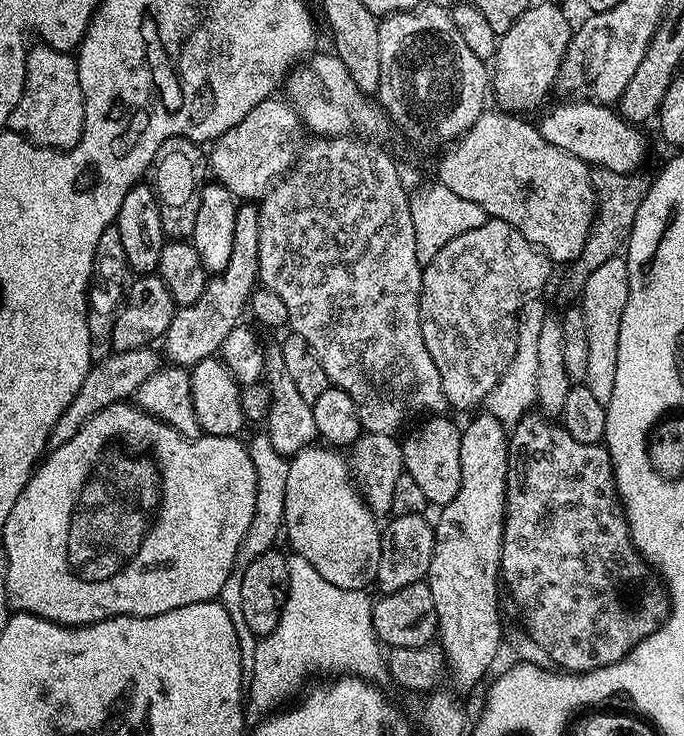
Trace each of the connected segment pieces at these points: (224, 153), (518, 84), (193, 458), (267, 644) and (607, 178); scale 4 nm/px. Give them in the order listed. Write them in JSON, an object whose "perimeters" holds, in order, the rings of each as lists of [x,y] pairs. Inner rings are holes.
{"perimeters":[[[[273,98],[258,102],[238,126],[230,126],[226,134],[222,134],[210,148],[210,176],[215,183],[224,184],[226,190],[236,195],[237,201],[256,202],[263,197],[264,193],[281,179],[293,167],[294,155],[292,156],[292,137],[296,138],[302,129],[302,121],[299,112],[284,98]]],[[[533,2],[527,10],[525,10],[518,19],[513,22],[510,26],[510,30],[506,30],[498,40],[496,45],[496,54],[494,57],[494,65],[496,64],[496,69],[493,67],[490,72],[490,96],[494,101],[496,99],[495,107],[501,112],[511,112],[513,114],[524,114],[527,113],[527,108],[532,108],[548,91],[553,91],[554,85],[556,83],[557,77],[560,76],[560,67],[562,66],[562,58],[566,54],[568,49],[568,43],[572,40],[572,33],[574,31],[573,25],[568,25],[568,16],[559,8],[556,4],[540,4],[540,2]]],[[[132,402],[115,404],[98,414],[94,414],[94,418],[90,418],[86,422],[86,426],[82,426],[82,430],[78,430],[78,434],[74,434],[74,438],[70,438],[70,442],[51,449],[41,459],[36,471],[33,472],[30,479],[28,479],[28,484],[22,490],[22,494],[18,494],[18,502],[14,502],[14,510],[10,510],[10,518],[6,518],[6,526],[2,530],[2,536],[4,536],[2,547],[6,550],[6,560],[8,562],[6,566],[6,586],[8,587],[9,605],[16,612],[28,612],[32,616],[41,616],[44,620],[52,620],[56,624],[83,626],[86,624],[97,624],[99,620],[108,620],[111,616],[157,616],[158,614],[166,614],[170,610],[178,610],[182,606],[197,604],[203,600],[216,600],[219,597],[222,586],[226,586],[228,579],[237,571],[240,547],[246,538],[246,532],[250,530],[250,522],[254,522],[256,470],[254,462],[248,453],[248,444],[242,441],[243,439],[235,436],[205,436],[203,434],[196,440],[191,440],[182,434],[178,434],[178,430],[174,430],[166,422],[162,422],[158,418],[151,416],[150,413],[136,407],[135,403]]],[[[289,555],[288,565],[290,586],[282,618],[271,634],[259,637],[257,644],[260,645],[253,650],[252,660],[250,656],[250,675],[246,680],[249,717],[273,715],[305,687],[307,676],[316,676],[319,672],[359,676],[369,682],[389,679],[386,652],[373,626],[374,602],[369,593],[365,589],[352,591],[334,586],[304,556]]],[[[609,168],[591,169],[592,189],[596,191],[596,216],[592,220],[592,229],[586,238],[586,246],[576,255],[575,260],[567,265],[568,273],[564,276],[564,281],[560,284],[560,296],[564,302],[576,302],[584,295],[584,287],[586,286],[586,278],[590,278],[590,274],[594,274],[594,270],[598,270],[598,266],[602,266],[602,262],[608,262],[610,258],[621,255],[622,249],[627,245],[632,227],[634,226],[634,218],[638,218],[638,206],[642,206],[642,198],[646,198],[649,177],[640,176],[641,174],[633,174],[631,172],[615,172]]]]}

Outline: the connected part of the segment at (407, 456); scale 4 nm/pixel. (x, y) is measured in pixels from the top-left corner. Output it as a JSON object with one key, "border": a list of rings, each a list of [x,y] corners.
{"border":[[[445,415],[425,419],[416,432],[403,441],[402,450],[407,475],[415,478],[431,505],[444,507],[458,494],[461,486],[461,427]]]}

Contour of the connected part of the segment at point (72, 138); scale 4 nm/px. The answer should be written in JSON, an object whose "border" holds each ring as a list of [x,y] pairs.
{"border":[[[39,47],[29,51],[22,98],[10,114],[8,128],[42,148],[73,148],[84,129],[84,99],[78,82],[78,66],[67,52]]]}

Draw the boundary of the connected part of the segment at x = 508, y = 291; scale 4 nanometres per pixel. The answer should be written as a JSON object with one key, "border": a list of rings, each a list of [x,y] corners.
{"border":[[[491,218],[485,219],[484,224],[478,226],[478,230],[466,230],[466,234],[462,234],[458,238],[446,242],[446,246],[442,246],[442,250],[438,250],[435,258],[429,264],[423,265],[420,277],[420,286],[422,289],[420,294],[422,342],[426,342],[426,350],[430,350],[430,358],[434,358],[434,366],[438,366],[438,378],[442,378],[444,397],[448,399],[449,405],[453,409],[455,407],[472,408],[475,404],[483,405],[487,401],[490,390],[494,390],[494,386],[498,386],[502,374],[506,374],[510,362],[514,362],[514,350],[518,346],[520,310],[529,298],[540,294],[540,291],[544,288],[544,283],[552,276],[552,268],[554,268],[554,261],[547,254],[541,252],[536,245],[529,242],[517,228],[510,226],[510,222]]]}

